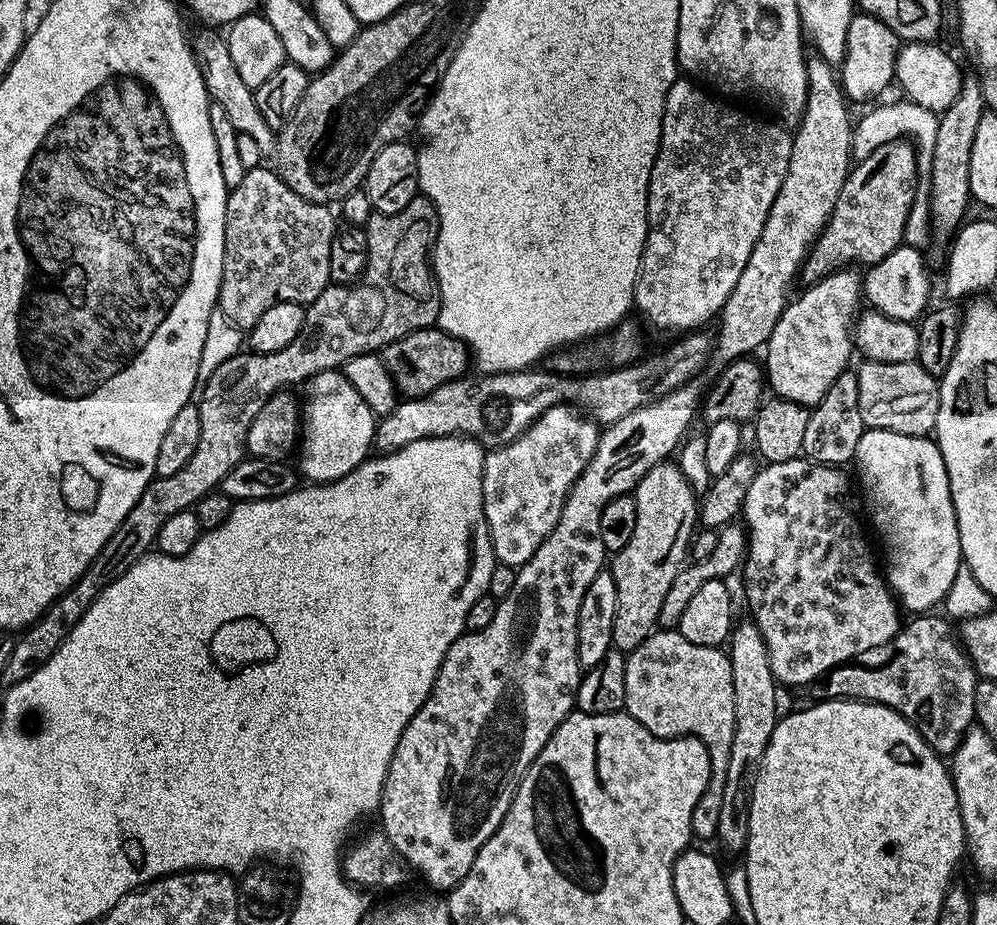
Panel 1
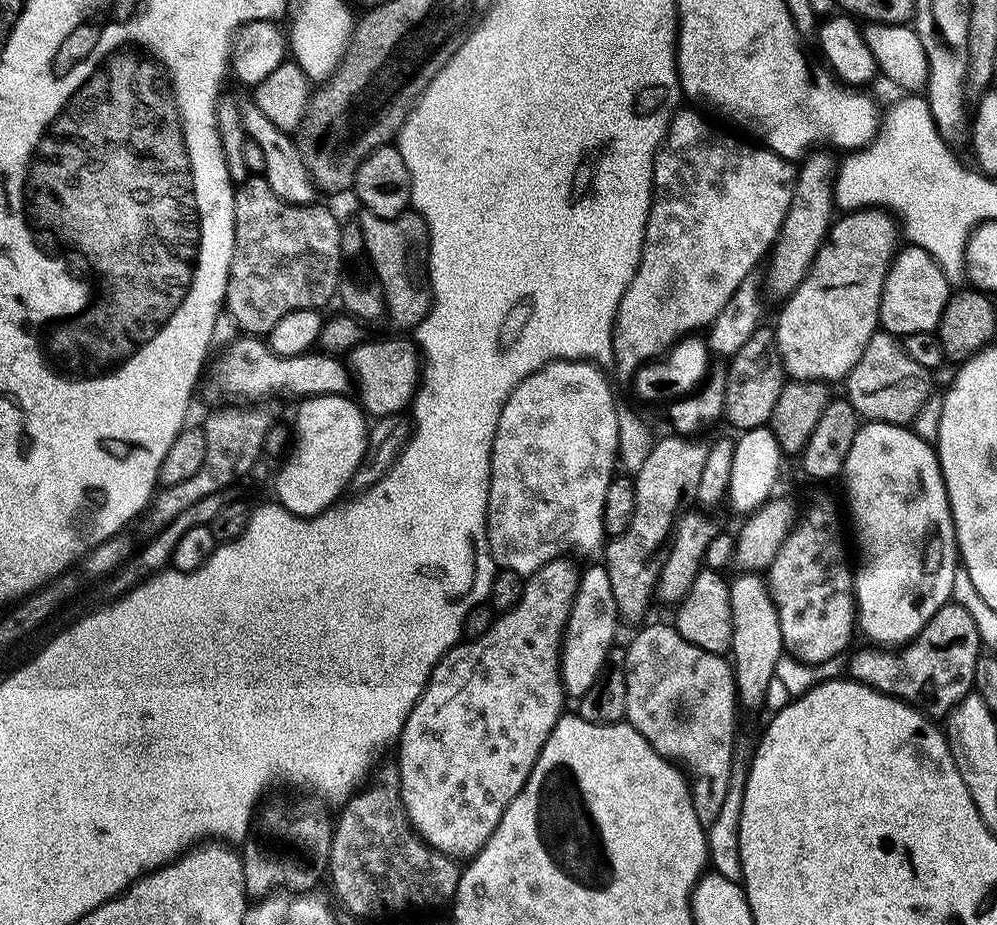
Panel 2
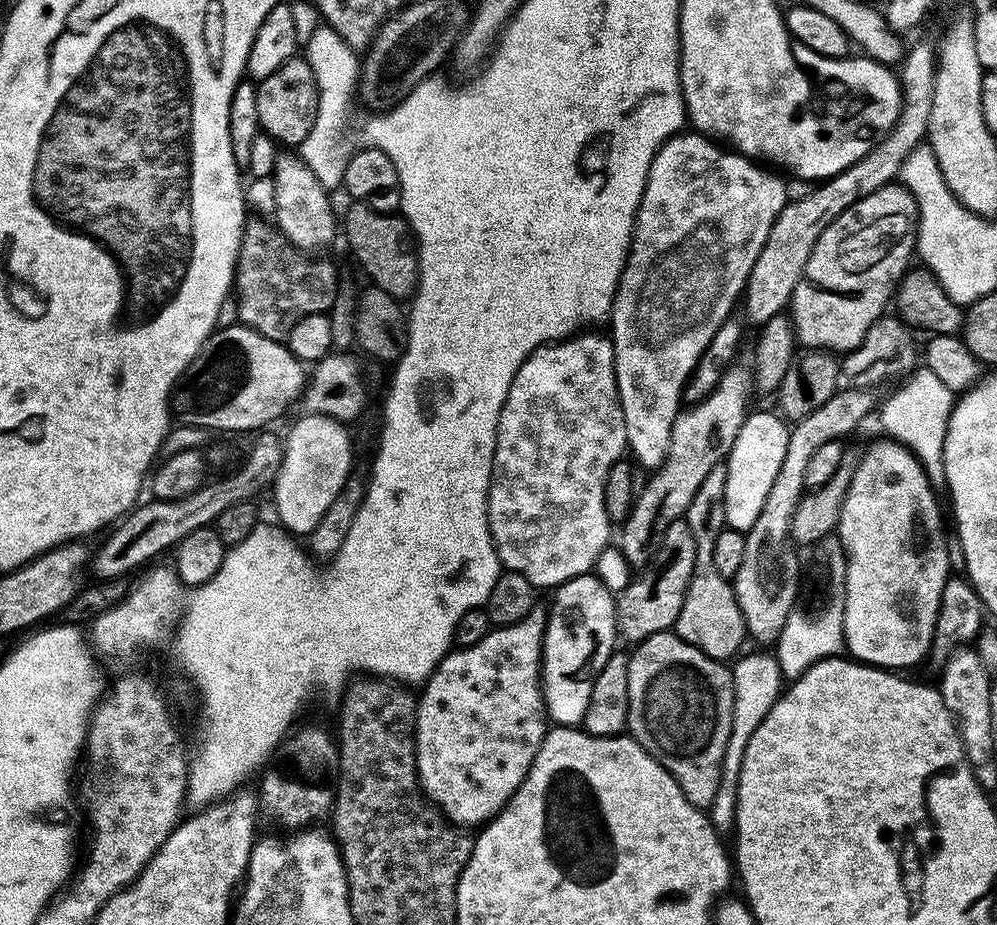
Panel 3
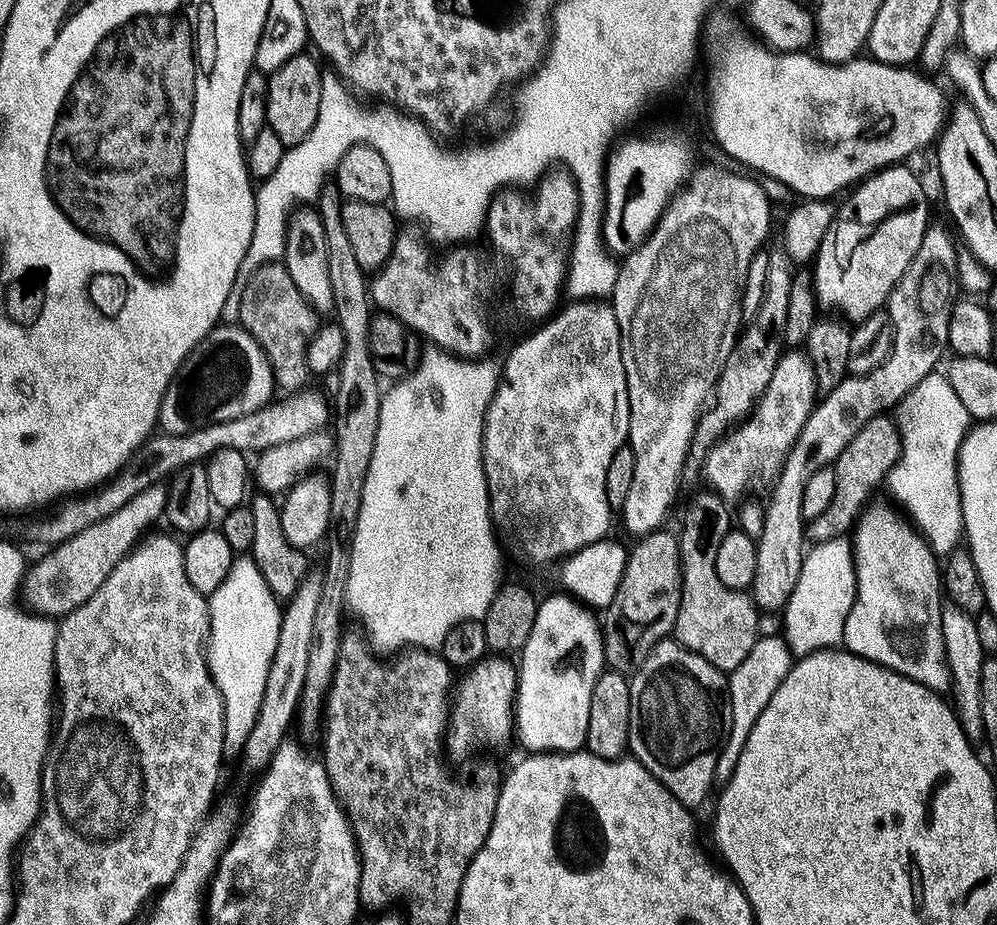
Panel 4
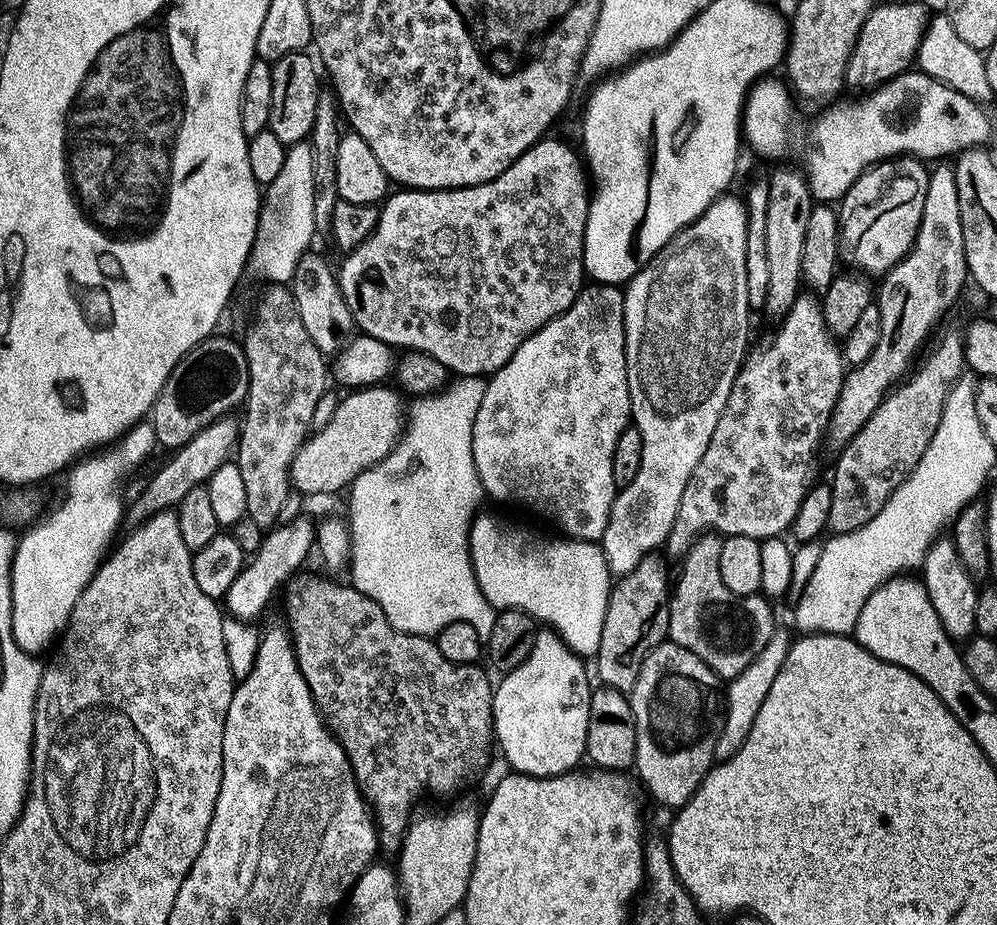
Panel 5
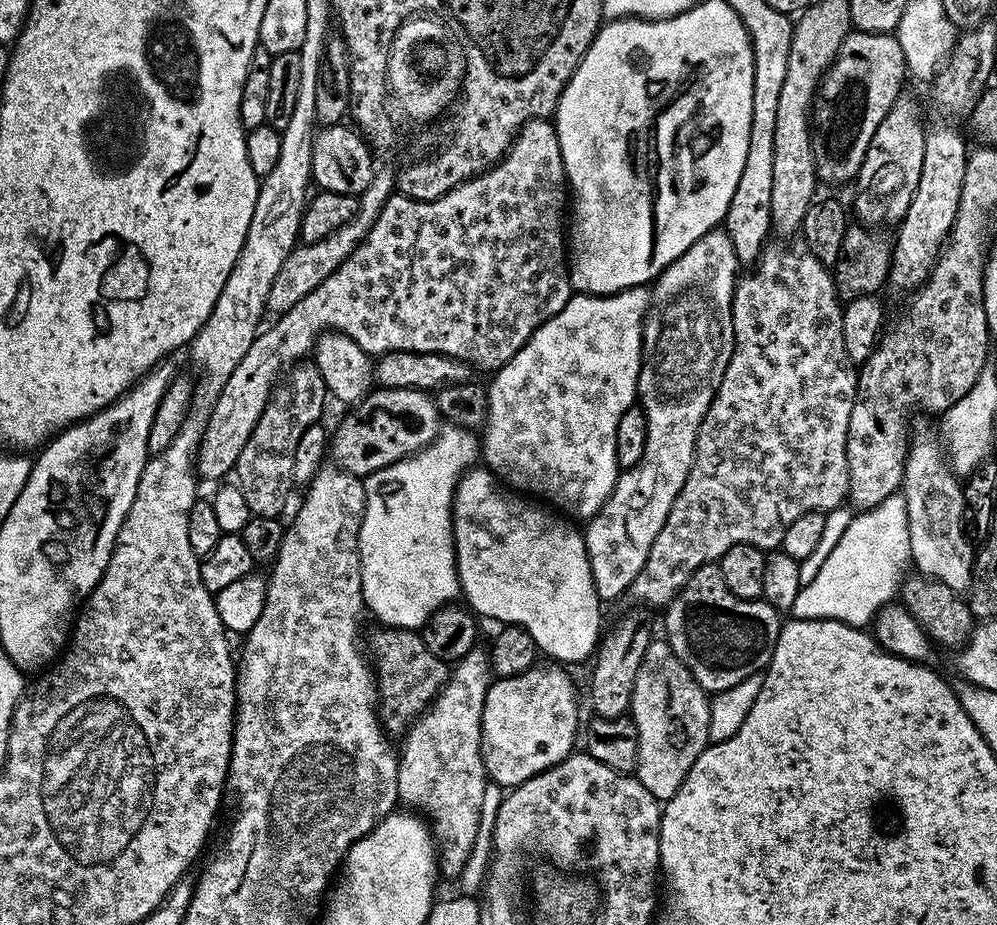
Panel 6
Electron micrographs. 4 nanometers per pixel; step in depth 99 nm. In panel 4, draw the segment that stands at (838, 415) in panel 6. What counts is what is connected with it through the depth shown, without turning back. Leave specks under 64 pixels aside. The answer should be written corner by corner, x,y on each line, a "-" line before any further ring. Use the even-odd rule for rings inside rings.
800,350
785,351
776,364
774,378
770,378
747,419
717,440
705,454
702,461
702,480
704,476
708,483
705,485
725,502
733,502
759,480
775,481
798,434
802,434
802,426
806,426
806,418
810,418
817,403
816,379
807,355

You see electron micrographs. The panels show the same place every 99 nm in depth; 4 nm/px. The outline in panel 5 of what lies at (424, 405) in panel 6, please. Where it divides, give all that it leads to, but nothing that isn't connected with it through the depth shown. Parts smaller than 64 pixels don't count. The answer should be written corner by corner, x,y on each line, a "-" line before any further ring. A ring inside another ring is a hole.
369,386
341,395
330,422
326,422
322,430
312,432
294,454
288,471
291,487
308,496
328,496
343,488
345,491
358,474
391,454
400,440
405,423
406,400
395,387

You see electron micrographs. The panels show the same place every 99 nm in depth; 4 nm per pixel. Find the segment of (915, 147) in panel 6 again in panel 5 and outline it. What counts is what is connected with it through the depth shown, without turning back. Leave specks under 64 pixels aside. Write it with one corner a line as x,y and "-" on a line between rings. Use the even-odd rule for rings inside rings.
897,158
867,169
852,183
838,204
839,259
844,264
853,264
857,273
880,278
911,250
918,226
922,222
922,206
926,206
928,173
929,169
915,158

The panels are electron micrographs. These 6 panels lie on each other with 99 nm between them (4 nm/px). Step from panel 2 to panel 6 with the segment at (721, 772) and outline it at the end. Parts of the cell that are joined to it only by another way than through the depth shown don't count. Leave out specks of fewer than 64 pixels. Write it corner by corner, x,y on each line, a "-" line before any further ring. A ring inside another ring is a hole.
656,638
648,645
642,658
642,666
638,666
638,678
634,678
634,694
630,718
636,723
638,730
638,762
634,773
637,780
654,794
654,798
666,802
678,794
678,786
690,774
690,766
698,762
698,754
702,754
710,741
710,696
698,686
696,679
686,670
686,666
676,657
667,639

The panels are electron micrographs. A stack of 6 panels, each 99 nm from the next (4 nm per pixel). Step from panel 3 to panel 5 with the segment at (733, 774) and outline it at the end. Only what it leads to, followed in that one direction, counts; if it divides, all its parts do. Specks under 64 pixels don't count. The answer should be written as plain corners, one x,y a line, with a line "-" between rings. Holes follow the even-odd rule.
777,627
772,633
770,642
762,646
762,651
742,674
738,674
726,684
726,707
724,709
724,725
722,734
718,738
716,760
729,760
736,751
746,742
746,734
750,734
750,726
754,726
754,718
758,718
758,710
762,710
762,702
766,702
766,694
770,694
770,686
774,686
774,678
778,678
778,670
788,657
788,647
792,645
794,636
786,629

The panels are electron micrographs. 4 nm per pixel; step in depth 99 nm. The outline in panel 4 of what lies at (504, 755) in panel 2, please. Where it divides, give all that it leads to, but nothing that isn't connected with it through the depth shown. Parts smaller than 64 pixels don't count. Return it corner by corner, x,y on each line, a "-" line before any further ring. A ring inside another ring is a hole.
489,654
472,665
455,681
450,696
450,715
446,729
449,757
464,756
479,748
504,748
514,740
517,665
507,655

